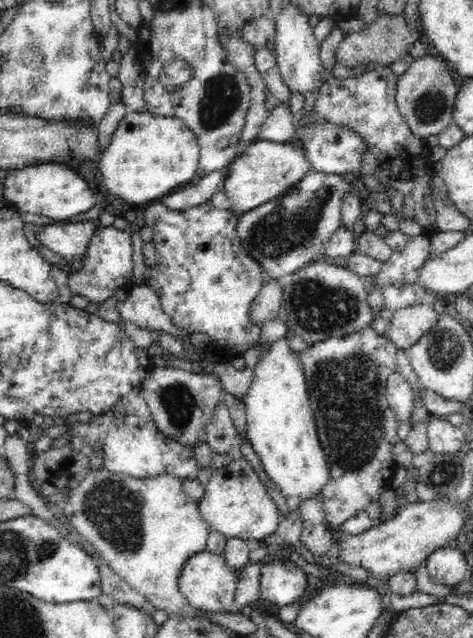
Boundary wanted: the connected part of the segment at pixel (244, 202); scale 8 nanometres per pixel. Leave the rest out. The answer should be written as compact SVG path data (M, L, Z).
M258 139L242 147L239 156L225 170L222 189L231 202L230 210L240 216L283 194L310 171L312 169L306 154L290 145L290 142L274 143Z

